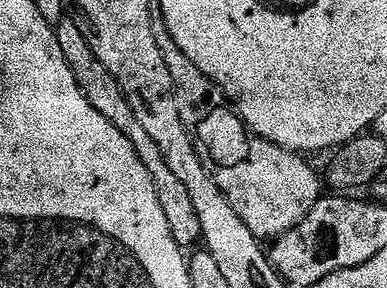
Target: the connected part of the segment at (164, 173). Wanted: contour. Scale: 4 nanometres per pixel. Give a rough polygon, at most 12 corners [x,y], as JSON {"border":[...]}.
{"border":[[76,20],[56,23],[63,60],[95,112],[143,160],[178,244],[200,243],[199,215],[123,88]]}

